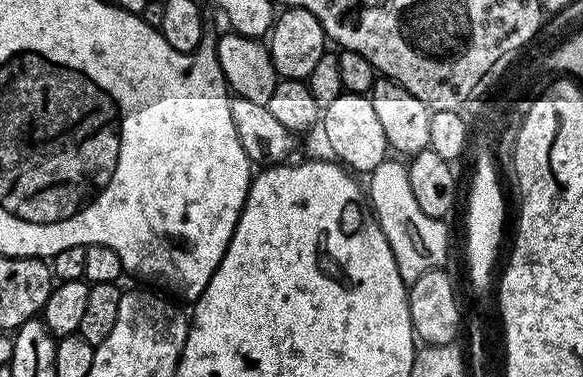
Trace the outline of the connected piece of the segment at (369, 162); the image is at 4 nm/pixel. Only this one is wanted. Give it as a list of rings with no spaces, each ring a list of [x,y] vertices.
[[[344,92],[342,96],[333,98],[321,112],[321,129],[327,144],[331,147],[330,155],[338,163],[346,166],[352,173],[370,174],[383,160],[388,159],[389,149],[385,138],[385,129],[373,111],[370,95],[362,96],[352,92]]]

